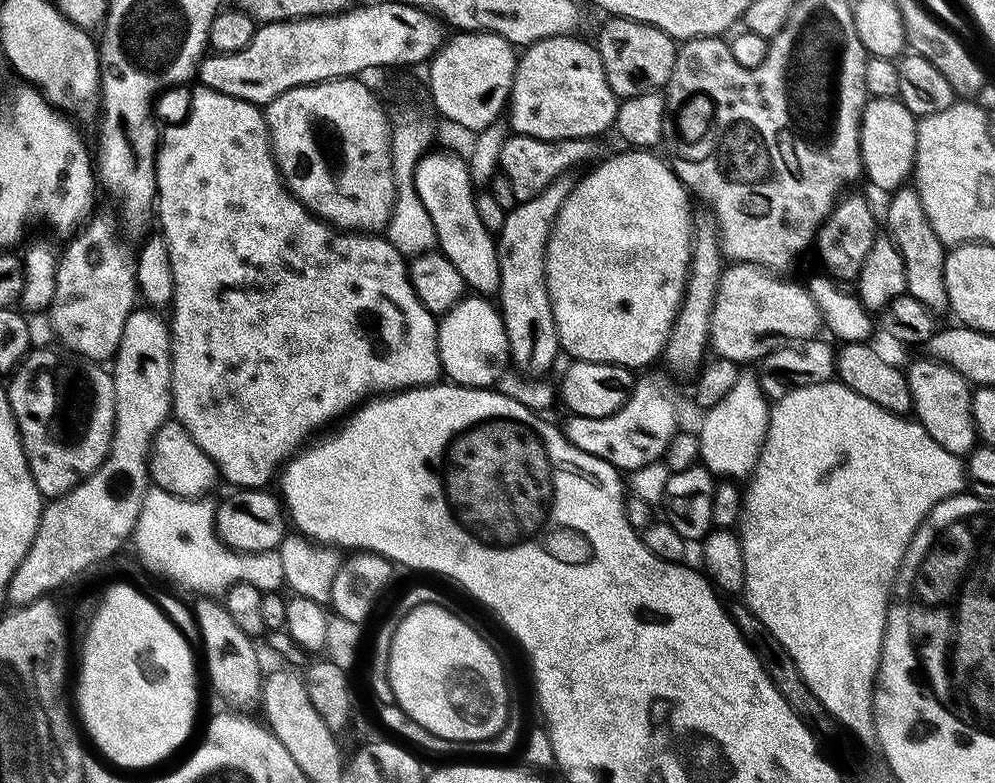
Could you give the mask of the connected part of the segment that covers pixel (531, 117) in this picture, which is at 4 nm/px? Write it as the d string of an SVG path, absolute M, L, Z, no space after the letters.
M579 35L551 36L527 45L519 53L512 94L506 105L506 116L513 133L539 140L587 140L611 129L616 122L618 97L606 82L606 70L595 43L579 40Z

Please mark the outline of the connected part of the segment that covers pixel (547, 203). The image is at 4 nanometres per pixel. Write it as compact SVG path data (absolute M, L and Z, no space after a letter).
M565 174L546 186L542 194L519 201L516 208L507 212L505 224L498 230L496 248L498 268L501 270L498 293L500 317L506 326L511 363L528 378L547 377L556 355L562 352L548 293L548 239L552 237L552 227L572 192L573 183L573 177Z

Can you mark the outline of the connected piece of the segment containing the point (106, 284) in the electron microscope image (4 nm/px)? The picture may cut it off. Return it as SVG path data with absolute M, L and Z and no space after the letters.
M99 212L65 243L68 245L64 253L59 253L50 315L52 332L67 351L104 364L115 357L126 320L138 304L138 256L126 241L116 237L117 217L113 213L112 217L108 212Z

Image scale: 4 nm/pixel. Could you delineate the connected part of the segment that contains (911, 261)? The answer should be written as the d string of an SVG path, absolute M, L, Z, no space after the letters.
M905 186L891 193L889 200L892 201L888 204L888 232L905 262L907 295L918 298L918 302L932 312L947 313L950 307L944 277L946 245L940 241L938 234L934 234L934 226L930 226L930 218L926 218L926 210L922 206L922 198L915 187Z

